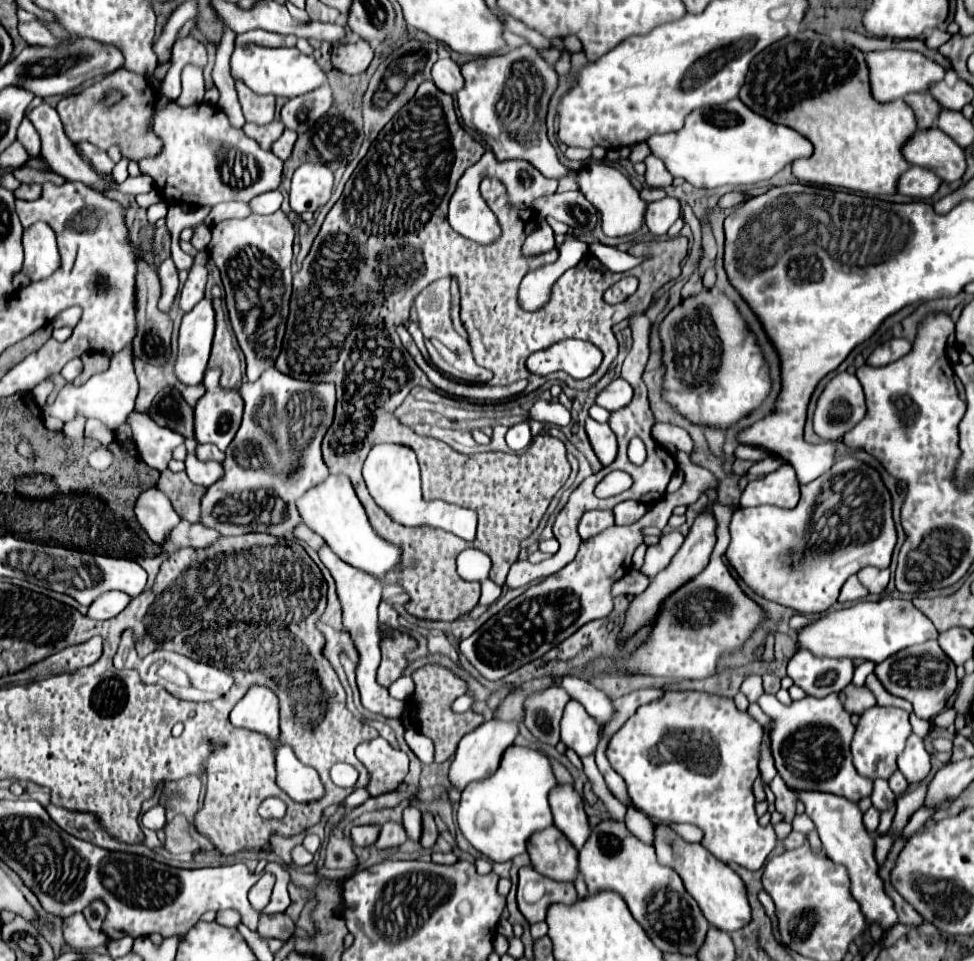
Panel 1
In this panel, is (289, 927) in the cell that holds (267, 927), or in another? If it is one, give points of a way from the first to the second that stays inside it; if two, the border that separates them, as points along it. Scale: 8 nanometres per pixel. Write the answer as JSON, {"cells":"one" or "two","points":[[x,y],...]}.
{"cells":"one","points":[[278,928]]}

